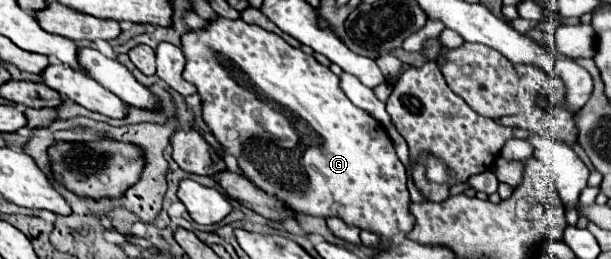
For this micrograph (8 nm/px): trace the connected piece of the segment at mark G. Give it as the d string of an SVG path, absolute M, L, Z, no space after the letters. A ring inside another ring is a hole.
M222 16L210 22L208 30L200 34L194 30L184 34L182 50L188 60L184 78L198 86L204 122L216 140L226 146L224 152L236 156L238 166L250 182L286 202L296 214L302 212L322 218L340 216L346 224L372 230L390 242L402 240L412 230L414 216L408 212L406 168L398 160L392 140L370 114L346 98L338 86L338 76L326 66L318 64L300 48L292 48L274 32ZM228 130L238 134L236 140L226 142Z

